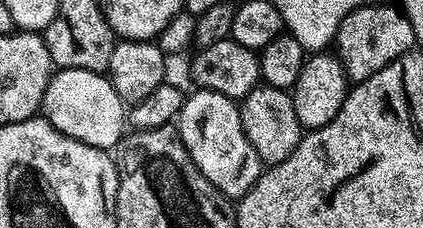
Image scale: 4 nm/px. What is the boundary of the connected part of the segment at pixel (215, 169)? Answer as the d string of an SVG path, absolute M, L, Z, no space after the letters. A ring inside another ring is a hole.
M194 90L191 96L189 93L183 99L182 109L176 117L176 127L179 140L188 150L192 162L196 162L200 174L204 174L204 178L208 178L208 182L212 182L212 186L216 186L216 190L220 190L226 196L240 198L262 175L264 165L256 154L256 150L252 150L252 146L244 134L239 105L235 101L229 100L224 94L216 94L205 90Z

